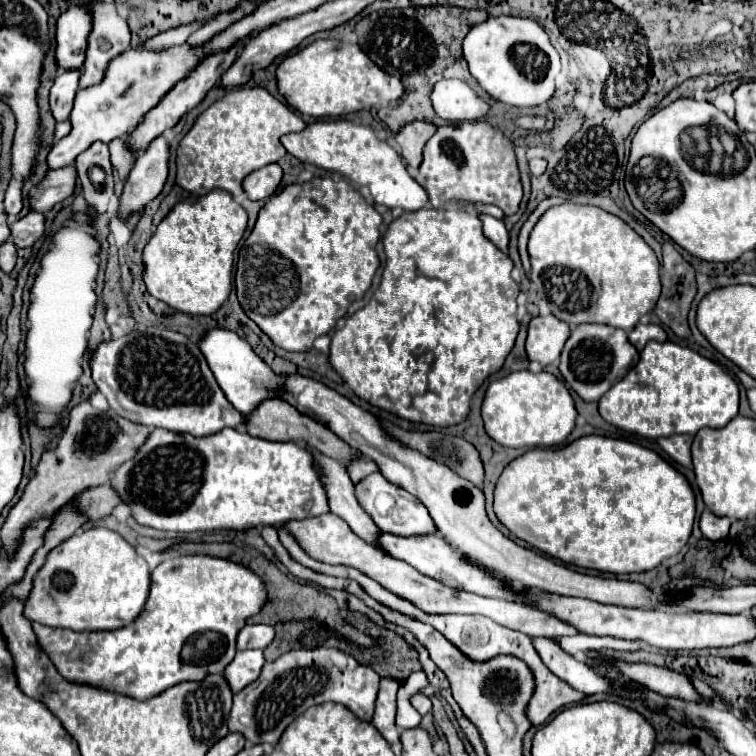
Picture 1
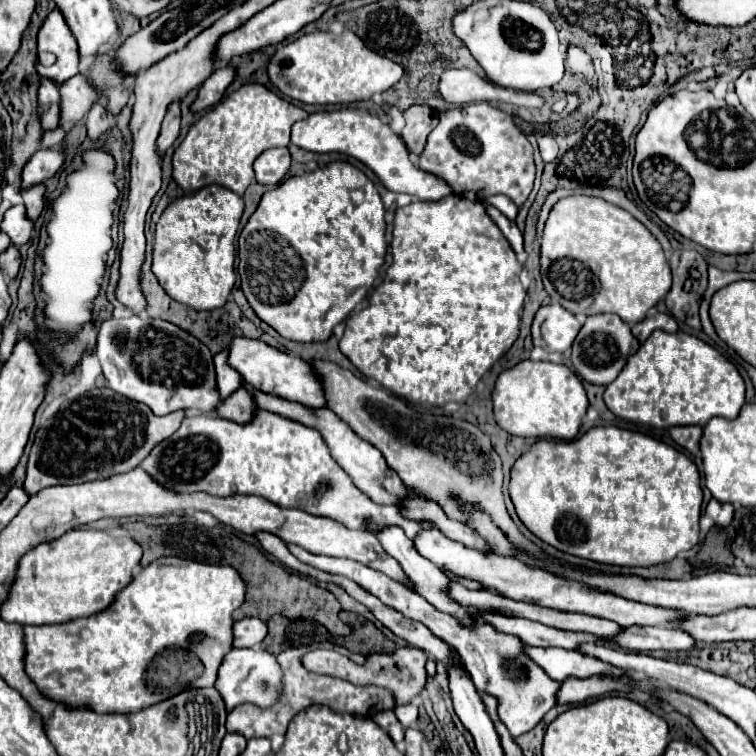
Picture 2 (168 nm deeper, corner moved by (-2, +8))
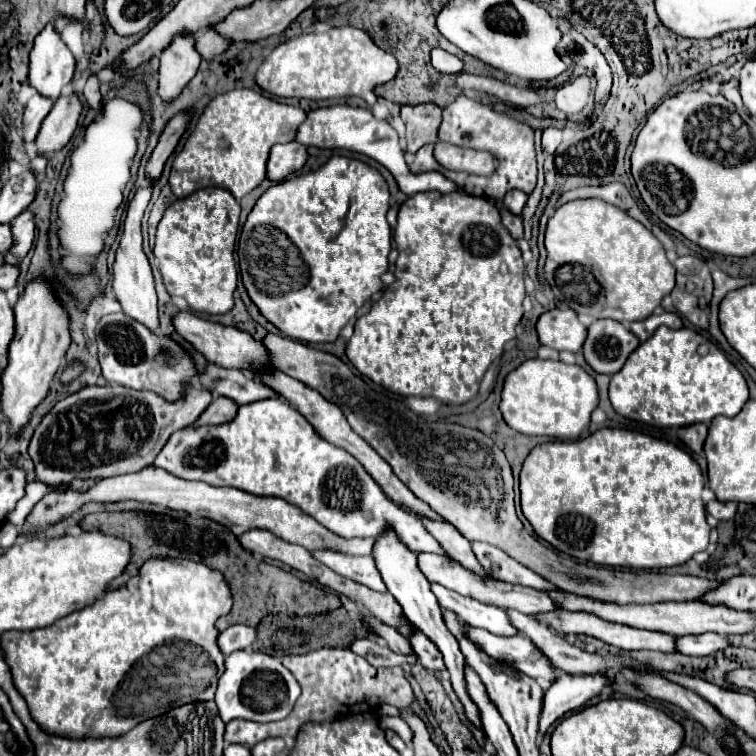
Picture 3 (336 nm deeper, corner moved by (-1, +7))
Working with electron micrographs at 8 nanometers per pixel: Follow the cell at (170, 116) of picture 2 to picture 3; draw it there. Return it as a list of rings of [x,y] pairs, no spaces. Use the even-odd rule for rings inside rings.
[[[177,36],[169,48],[163,50],[159,68],[159,90],[163,102],[175,100],[181,90],[195,76],[201,58],[193,48],[193,36]]]

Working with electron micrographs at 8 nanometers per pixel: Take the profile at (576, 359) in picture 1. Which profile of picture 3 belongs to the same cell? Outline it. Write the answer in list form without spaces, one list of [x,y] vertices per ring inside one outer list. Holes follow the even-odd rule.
[[[595,320],[589,326],[583,344],[585,362],[597,374],[615,374],[625,364],[627,356],[639,346],[637,336],[617,320]]]

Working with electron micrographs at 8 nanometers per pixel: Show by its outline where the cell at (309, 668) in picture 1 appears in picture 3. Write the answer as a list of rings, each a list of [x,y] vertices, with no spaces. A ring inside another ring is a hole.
[[[321,648],[307,654],[285,656],[283,666],[297,678],[301,686],[301,696],[293,708],[293,712],[279,722],[251,722],[251,720],[231,720],[225,730],[225,740],[243,744],[253,748],[257,742],[281,736],[281,738],[295,738],[297,730],[305,722],[327,722],[337,716],[357,714],[357,712],[375,712],[383,704],[397,706],[399,710],[407,710],[415,700],[411,684],[403,676],[403,670],[393,668],[373,668],[361,656],[353,654],[349,648]]]

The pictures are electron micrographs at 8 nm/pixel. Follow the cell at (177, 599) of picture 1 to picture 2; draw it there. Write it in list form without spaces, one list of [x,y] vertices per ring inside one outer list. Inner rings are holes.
[[[178,557],[156,559],[150,565],[146,565],[122,591],[118,591],[118,595],[114,597],[110,607],[106,607],[104,611],[98,611],[96,615],[90,615],[90,617],[74,619],[74,621],[68,621],[68,623],[60,623],[60,625],[40,625],[40,627],[26,625],[24,627],[24,671],[46,699],[52,699],[56,703],[64,703],[66,707],[88,707],[94,713],[130,715],[130,713],[142,711],[144,707],[156,705],[164,699],[170,699],[170,697],[182,693],[184,689],[212,687],[214,681],[216,681],[216,673],[218,673],[218,667],[220,667],[224,655],[232,649],[232,623],[234,623],[232,621],[232,611],[238,609],[244,603],[244,593],[246,593],[246,585],[242,583],[242,577],[236,571],[232,571],[232,567],[206,565],[206,563],[186,561],[186,559],[178,559]],[[158,657],[162,657],[166,661],[156,663],[154,659],[158,659]]]

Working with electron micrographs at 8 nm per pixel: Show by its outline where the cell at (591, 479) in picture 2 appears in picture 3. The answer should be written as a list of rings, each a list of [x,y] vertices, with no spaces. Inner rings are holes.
[[[601,428],[593,432],[591,436],[583,440],[573,440],[573,442],[545,442],[535,446],[529,456],[525,458],[525,464],[519,474],[519,490],[521,490],[521,510],[525,518],[531,522],[533,530],[537,536],[547,540],[551,546],[555,546],[559,552],[565,552],[573,558],[587,560],[593,564],[601,566],[619,566],[619,568],[635,568],[635,570],[651,570],[651,568],[667,568],[667,566],[677,566],[687,562],[695,552],[701,552],[709,544],[709,524],[705,520],[705,506],[701,500],[701,490],[705,486],[703,474],[699,464],[681,448],[655,440],[647,434],[631,432],[631,430],[619,430],[619,428]]]

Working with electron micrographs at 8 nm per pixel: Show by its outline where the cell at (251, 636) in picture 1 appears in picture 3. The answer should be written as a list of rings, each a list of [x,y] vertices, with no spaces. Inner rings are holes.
[[[237,624],[237,626],[229,626],[227,630],[223,630],[219,634],[219,648],[225,656],[229,656],[231,652],[235,650],[245,650],[245,648],[251,648],[253,640],[255,640],[257,632],[253,626],[245,626],[245,624]]]

